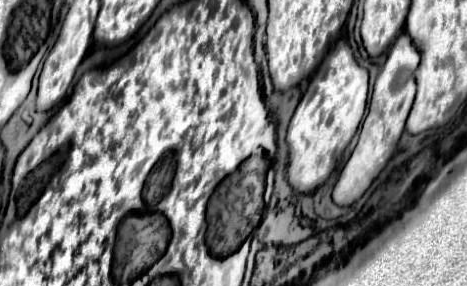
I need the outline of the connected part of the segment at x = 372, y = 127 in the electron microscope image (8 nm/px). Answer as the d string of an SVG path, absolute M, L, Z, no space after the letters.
M402 32L396 38L396 42L390 46L388 58L386 58L386 62L384 62L384 66L382 66L382 70L376 78L372 102L370 102L370 108L368 108L368 116L362 122L358 144L356 144L352 156L348 158L348 162L344 164L344 168L338 176L338 182L334 184L332 198L334 198L336 204L348 206L348 204L356 202L368 190L368 186L380 174L380 170L386 166L386 162L392 158L392 154L396 150L396 144L398 144L398 138L404 132L404 124L406 124L406 118L408 118L408 112L412 108L414 94L416 94L416 80L408 78L406 82L398 82L398 76L404 70L414 72L418 68L420 60L422 60L420 50L412 42L412 38L406 32Z

